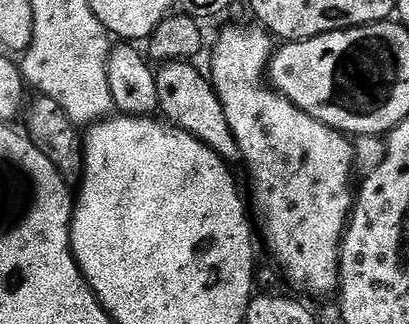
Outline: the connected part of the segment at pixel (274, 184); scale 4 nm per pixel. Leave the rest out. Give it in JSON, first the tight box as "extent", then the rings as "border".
{"extent":[211,23,355,296],"border":[[[252,23],[233,24],[222,30],[213,48],[211,83],[223,106],[223,114],[227,114],[227,124],[235,134],[241,160],[249,167],[249,180],[253,183],[251,208],[256,213],[260,235],[261,232],[265,235],[265,244],[274,262],[281,267],[291,287],[309,296],[329,296],[332,292],[334,295],[341,283],[341,239],[345,237],[345,228],[349,224],[349,214],[353,211],[355,199],[354,141],[346,133],[336,132],[331,126],[311,118],[311,114],[299,110],[299,106],[292,104],[267,83],[275,40],[260,23]]]}

